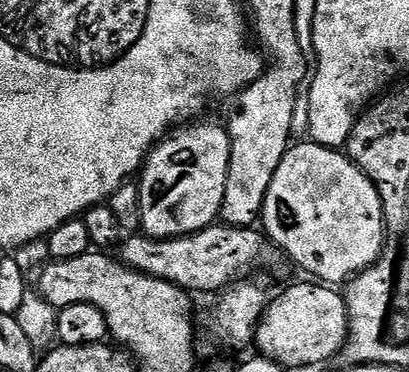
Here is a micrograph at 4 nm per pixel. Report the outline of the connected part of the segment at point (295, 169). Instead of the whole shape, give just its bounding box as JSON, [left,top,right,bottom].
[261,142,385,286]

